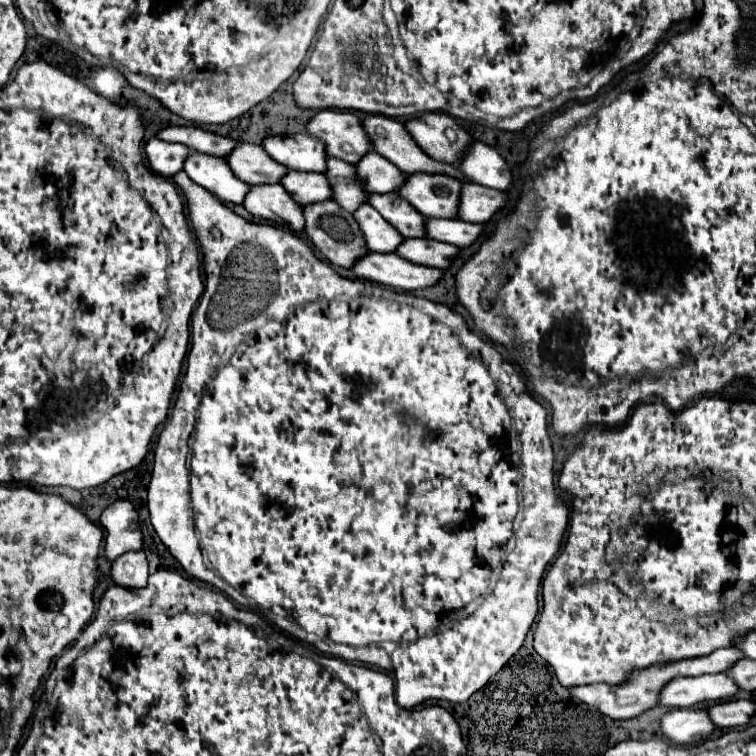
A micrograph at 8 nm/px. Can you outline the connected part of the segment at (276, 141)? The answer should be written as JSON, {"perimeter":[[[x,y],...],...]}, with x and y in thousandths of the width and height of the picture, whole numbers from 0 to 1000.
{"perimeter":[[[410,177],[360,180],[349,185],[349,198],[384,225],[431,228],[431,193]]]}

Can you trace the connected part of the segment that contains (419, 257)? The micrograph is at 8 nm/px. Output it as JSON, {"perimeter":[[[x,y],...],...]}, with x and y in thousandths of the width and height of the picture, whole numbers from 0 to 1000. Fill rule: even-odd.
{"perimeter":[[[540,315],[534,323],[526,328],[524,336],[532,341],[540,341],[548,349],[558,352],[574,352],[574,354],[595,354],[598,341],[608,333],[606,325],[590,323],[590,320],[577,320],[569,315]]]}

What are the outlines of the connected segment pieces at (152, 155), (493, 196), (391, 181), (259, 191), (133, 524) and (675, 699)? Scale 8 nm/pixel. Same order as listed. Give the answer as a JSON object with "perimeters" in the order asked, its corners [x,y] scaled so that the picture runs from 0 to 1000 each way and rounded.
{"perimeters":[[[[201,183],[193,190],[193,206],[196,206],[198,222],[206,230],[220,235],[228,235],[243,222],[243,212],[249,209],[249,204],[251,204],[251,196],[246,196],[243,190],[228,190],[212,183]]],[[[611,243],[608,291],[614,294],[648,294],[659,278],[672,267],[669,254],[651,251],[635,243]]],[[[487,201],[487,206],[471,217],[471,225],[487,257],[526,254],[537,241],[537,230],[500,201]]],[[[373,243],[333,246],[323,265],[323,275],[333,286],[357,291],[389,307],[399,307],[405,296],[397,270],[381,257],[381,251]]],[[[153,661],[135,677],[132,690],[140,704],[143,741],[153,741],[172,728],[188,728],[188,704],[180,685],[183,677],[172,661]]],[[[931,892],[921,897],[892,897],[873,918],[876,934],[913,937],[929,929],[958,929],[979,910],[963,892]]]]}

